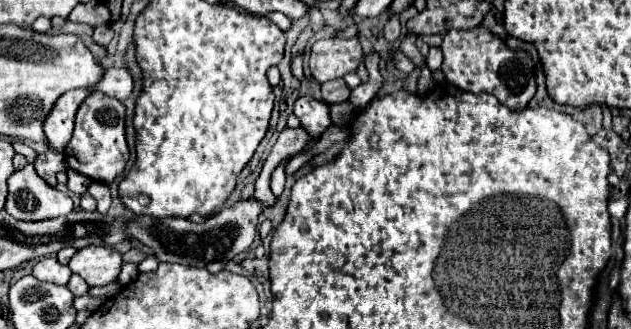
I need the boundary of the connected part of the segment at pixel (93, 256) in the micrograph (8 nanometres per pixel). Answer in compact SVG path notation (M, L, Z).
M85 246L69 260L69 268L89 286L107 286L121 272L121 254L109 246Z

